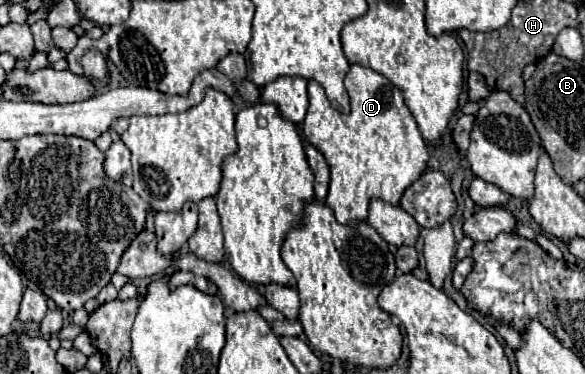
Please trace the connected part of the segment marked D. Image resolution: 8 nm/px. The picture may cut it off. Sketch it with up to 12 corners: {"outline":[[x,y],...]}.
{"outline":[[350,65],[350,113],[308,81],[304,137],[330,165],[325,204],[356,225],[426,167],[404,93]]}

